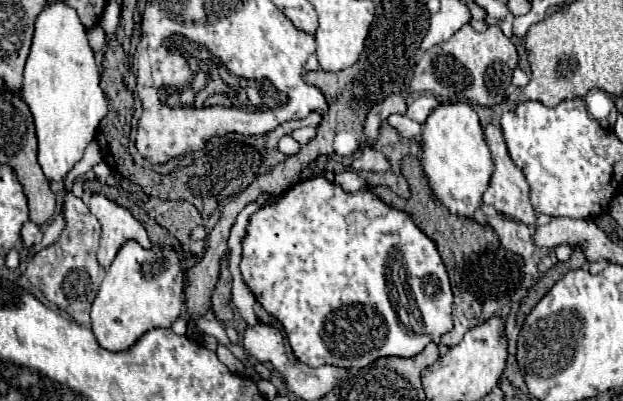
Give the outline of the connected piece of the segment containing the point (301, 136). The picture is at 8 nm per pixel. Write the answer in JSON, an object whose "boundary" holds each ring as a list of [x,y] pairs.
{"boundary":[[[307,126],[307,128],[299,128],[299,130],[295,130],[291,136],[293,136],[299,144],[307,144],[311,138],[315,138],[315,134],[317,134],[317,130],[315,130],[313,126]]]}

